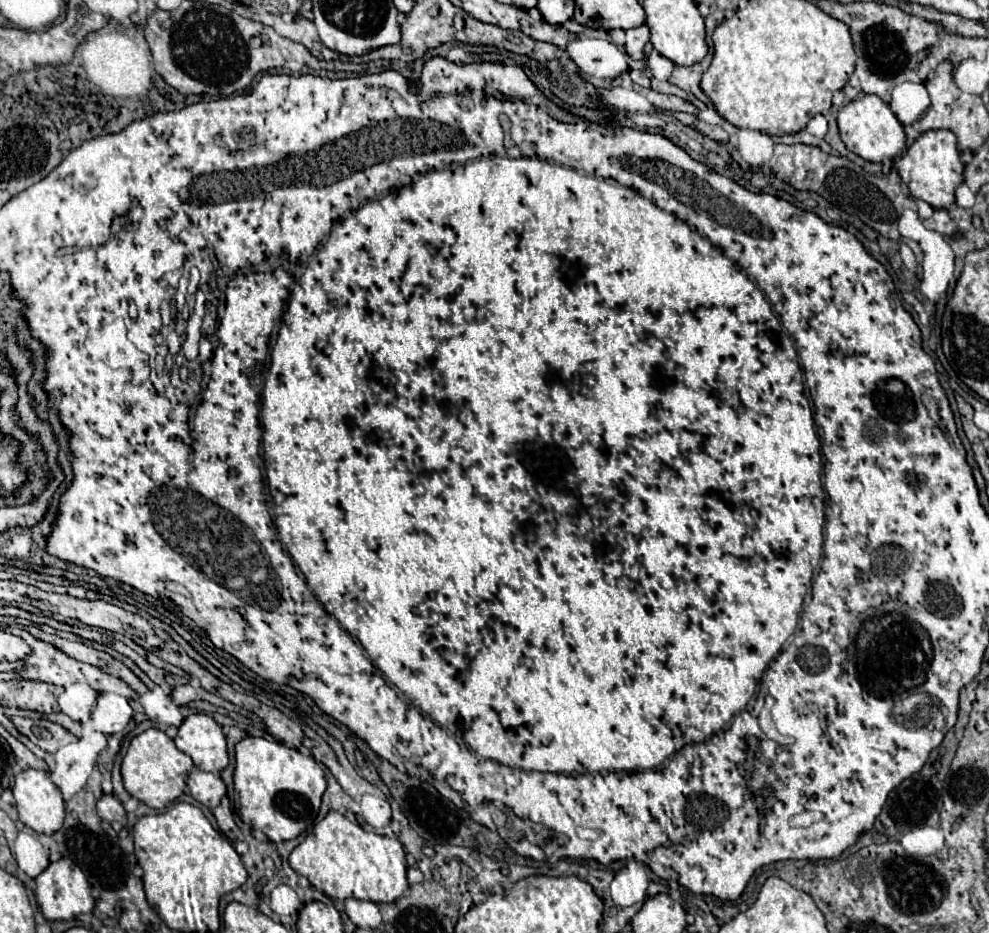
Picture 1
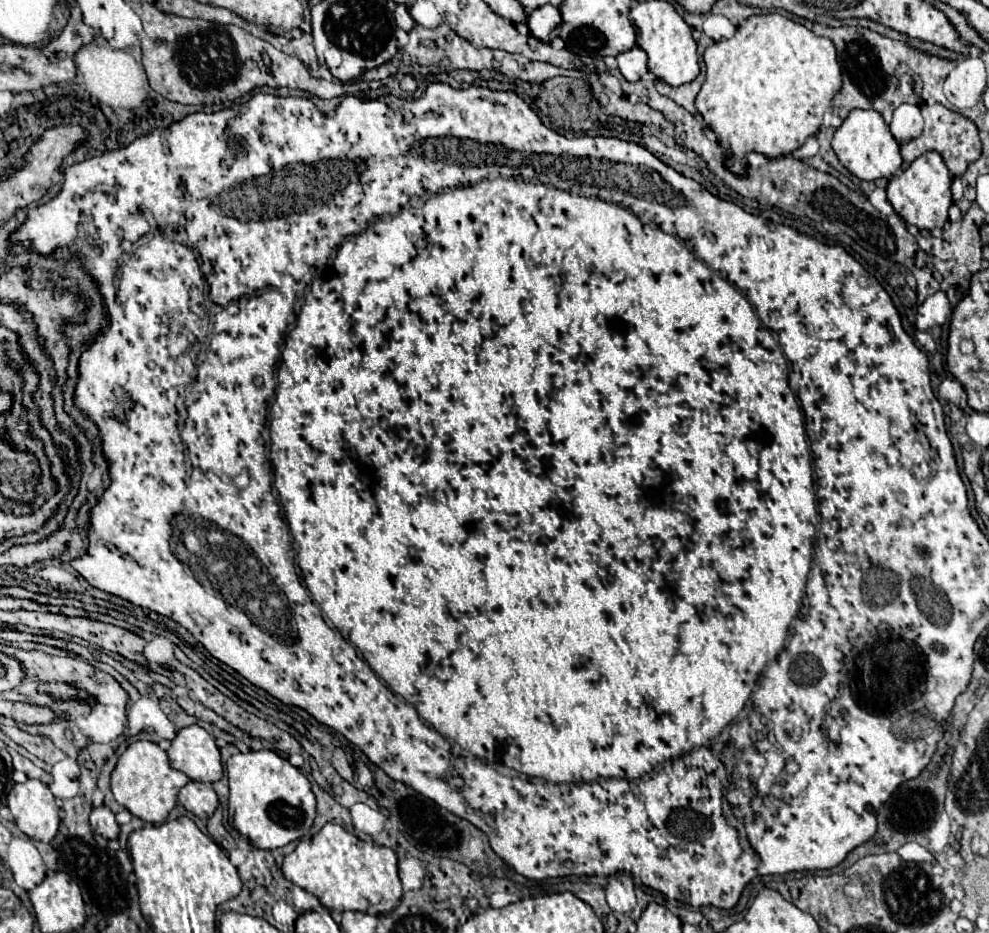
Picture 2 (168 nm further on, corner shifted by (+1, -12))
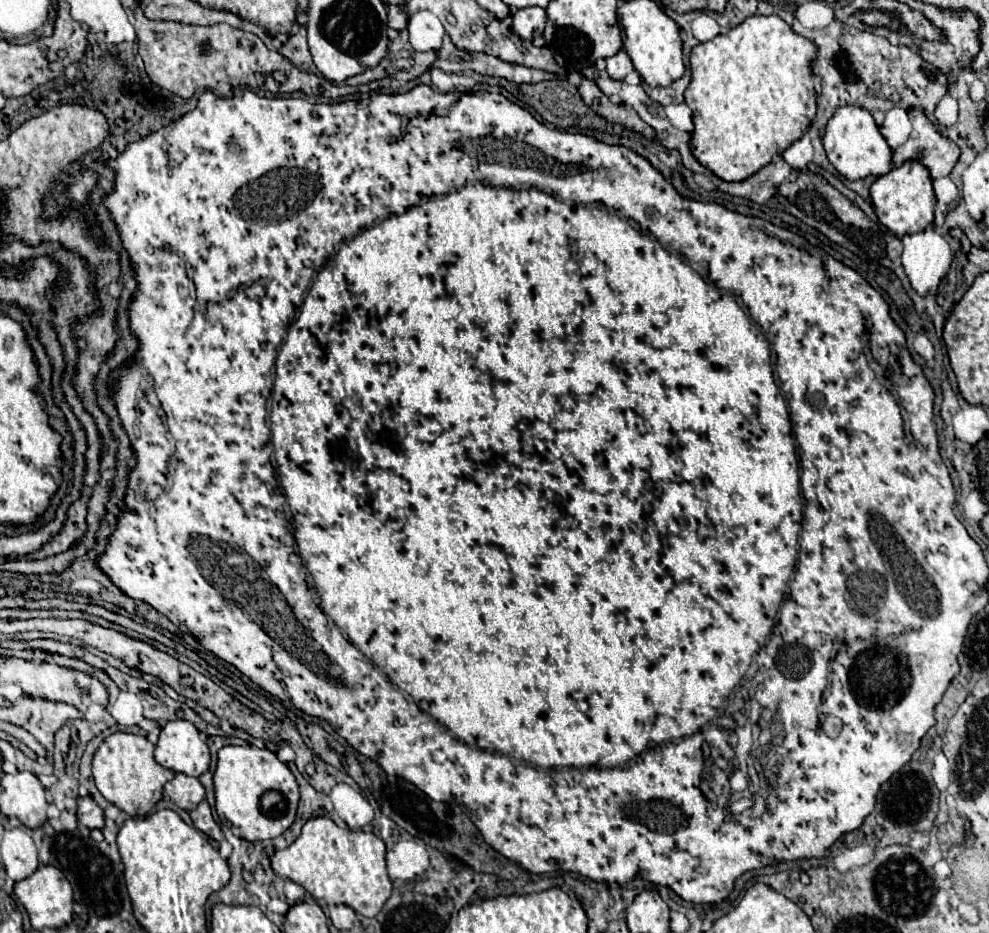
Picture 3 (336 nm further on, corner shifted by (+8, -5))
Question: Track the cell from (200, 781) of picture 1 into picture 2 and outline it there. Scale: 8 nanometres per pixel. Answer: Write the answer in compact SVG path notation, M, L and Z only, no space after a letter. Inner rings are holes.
M189 781L179 791L179 803L203 821L207 821L219 807L219 799L213 787L209 783L199 783L199 781Z

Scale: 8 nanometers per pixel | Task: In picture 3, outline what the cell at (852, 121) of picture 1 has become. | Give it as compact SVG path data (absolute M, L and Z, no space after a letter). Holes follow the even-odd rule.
M840 106L834 116L826 124L826 132L822 138L826 156L830 164L846 178L846 180L860 180L866 176L884 176L892 170L892 150L880 134L872 114L864 108L856 106Z

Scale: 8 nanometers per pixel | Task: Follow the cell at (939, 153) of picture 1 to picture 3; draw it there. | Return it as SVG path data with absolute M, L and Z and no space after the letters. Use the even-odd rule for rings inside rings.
M914 160L904 162L900 168L894 168L888 174L880 176L870 186L870 200L880 224L884 224L896 238L922 232L934 220L936 196L932 190L932 178L930 172Z

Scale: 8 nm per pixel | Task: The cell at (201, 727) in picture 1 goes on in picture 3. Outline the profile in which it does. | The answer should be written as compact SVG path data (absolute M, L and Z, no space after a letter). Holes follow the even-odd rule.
M172 720L162 728L154 758L160 766L172 772L182 772L196 778L210 766L208 746L200 740L200 732L188 720Z

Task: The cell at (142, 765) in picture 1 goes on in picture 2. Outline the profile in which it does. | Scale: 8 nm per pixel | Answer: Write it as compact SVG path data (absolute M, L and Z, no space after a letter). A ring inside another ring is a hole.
M135 741L119 757L115 771L111 773L111 791L123 807L127 807L135 817L149 823L163 823L177 803L179 789L189 781L189 777L169 765L167 753L153 741Z

